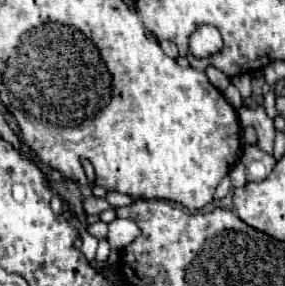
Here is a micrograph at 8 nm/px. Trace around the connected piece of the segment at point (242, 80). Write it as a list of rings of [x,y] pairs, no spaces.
[[[238,74],[238,76],[234,76],[232,84],[240,90],[242,98],[248,98],[252,94],[252,90],[250,90],[250,74]]]

